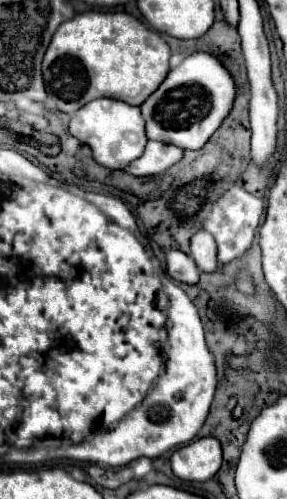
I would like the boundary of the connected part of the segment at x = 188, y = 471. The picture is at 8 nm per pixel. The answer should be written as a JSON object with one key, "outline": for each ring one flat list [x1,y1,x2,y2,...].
{"outline":[[204,437,184,445,172,455,172,471,186,481,208,481,222,465,222,449,218,439]]}

